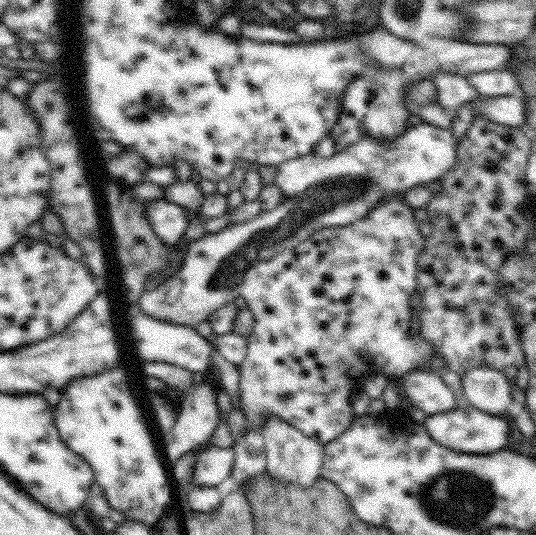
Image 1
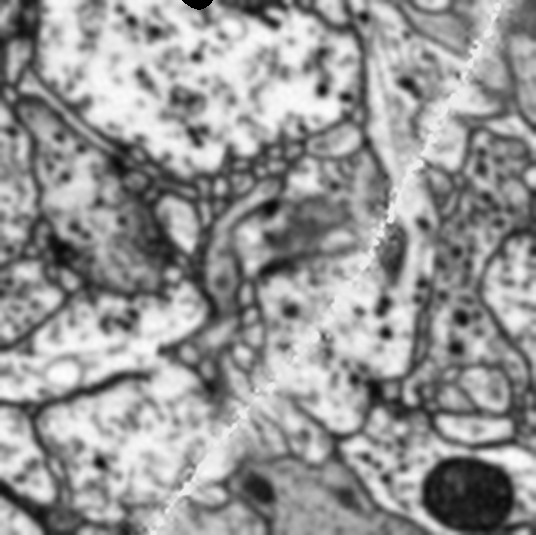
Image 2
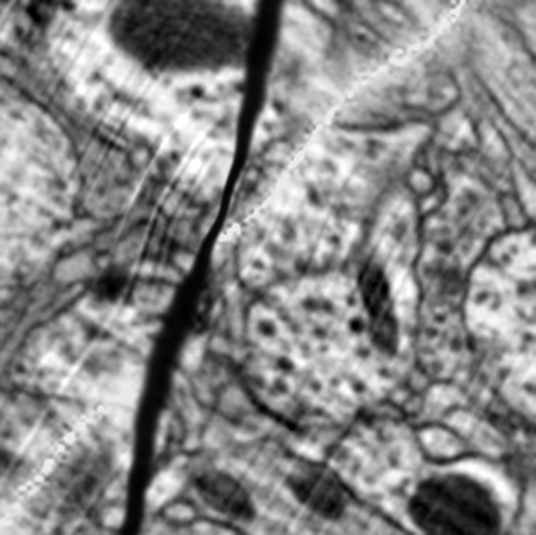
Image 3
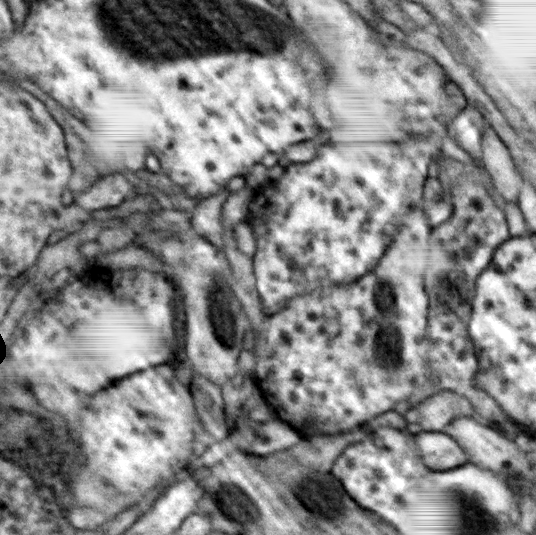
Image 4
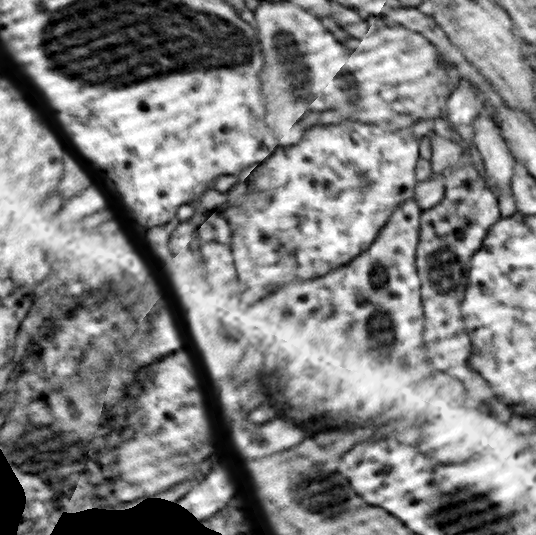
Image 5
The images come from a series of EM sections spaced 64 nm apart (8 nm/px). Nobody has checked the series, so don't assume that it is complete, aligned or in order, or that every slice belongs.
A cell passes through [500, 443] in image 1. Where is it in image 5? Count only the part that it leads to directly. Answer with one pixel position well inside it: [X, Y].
[450, 441]

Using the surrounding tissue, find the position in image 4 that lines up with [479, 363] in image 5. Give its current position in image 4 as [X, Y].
[485, 383]

